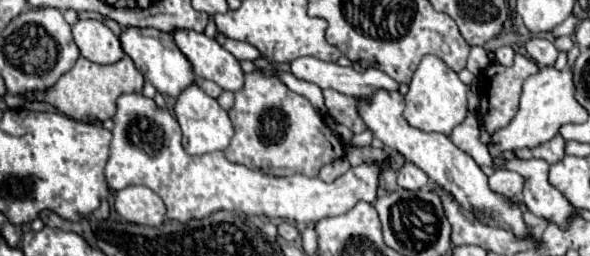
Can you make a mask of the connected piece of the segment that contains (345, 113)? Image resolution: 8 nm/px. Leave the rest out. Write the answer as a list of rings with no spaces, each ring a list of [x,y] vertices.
[[[323,89],[323,97],[325,97],[325,107],[327,107],[329,115],[337,123],[349,127],[353,133],[361,133],[367,129],[361,115],[359,115],[359,109],[357,109],[359,99],[343,95],[335,89]]]

